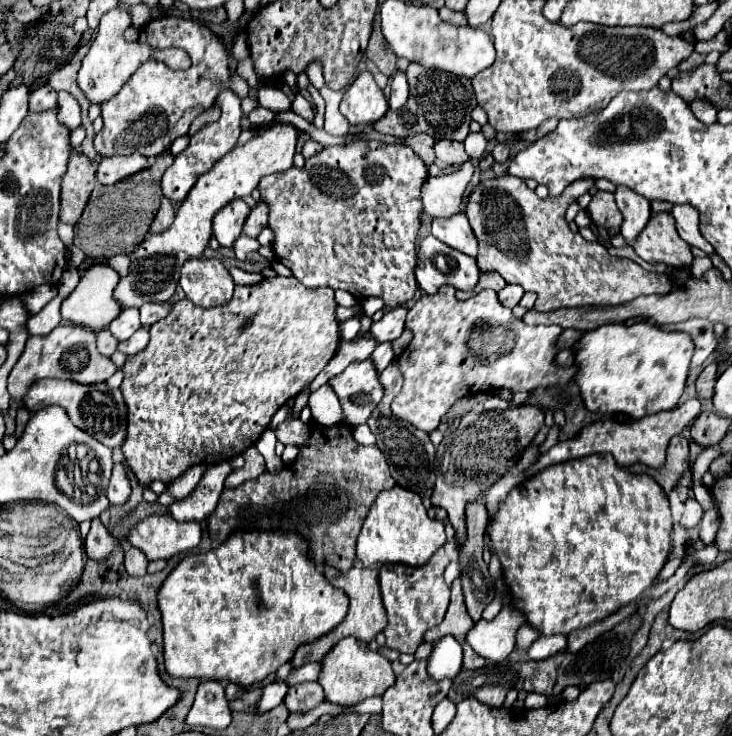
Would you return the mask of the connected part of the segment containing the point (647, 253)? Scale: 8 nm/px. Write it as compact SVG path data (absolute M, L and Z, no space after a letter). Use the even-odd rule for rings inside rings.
M670 213L652 215L648 225L634 241L634 251L646 263L664 263L668 267L688 267L692 263L690 245L680 239Z

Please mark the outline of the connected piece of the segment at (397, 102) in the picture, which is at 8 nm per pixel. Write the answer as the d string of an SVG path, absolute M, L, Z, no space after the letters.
M396 69L390 77L390 109L400 109L408 99L408 83L406 71Z

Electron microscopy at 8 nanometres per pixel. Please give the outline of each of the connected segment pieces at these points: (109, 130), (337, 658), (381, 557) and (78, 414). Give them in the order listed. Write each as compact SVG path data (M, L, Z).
M182 17L152 19L142 29L140 41L150 43L154 49L180 47L190 55L192 65L186 71L172 71L164 63L148 61L124 83L124 87L114 97L102 103L104 129L96 133L94 147L104 157L132 153L144 155L148 159L156 157L168 151L176 137L184 137L188 133L194 117L214 105L220 91L230 89L240 99L250 95L248 83L238 75L236 69L230 69L230 49L226 43L198 21L188 21Z
M344 637L340 639L320 661L322 669L318 673L318 683L324 689L324 699L334 705L342 707L354 707L362 703L364 699L370 697L382 697L386 689L390 689L396 683L396 675L392 671L392 663L376 653L370 651L366 643L354 639L354 637Z
M394 485L392 489L380 493L380 497L376 497L372 503L372 509L358 537L356 557L364 567L372 567L376 563L406 563L416 567L424 565L444 543L444 523L428 517L420 495L402 485Z
M40 379L32 389L28 391L28 397L24 399L24 405L30 411L40 411L48 405L60 405L70 415L72 423L78 429L84 429L88 435L98 439L102 445L114 449L120 447L126 439L128 429L128 409L122 399L120 389L98 389L94 385L80 385L74 381L62 381L62 379Z

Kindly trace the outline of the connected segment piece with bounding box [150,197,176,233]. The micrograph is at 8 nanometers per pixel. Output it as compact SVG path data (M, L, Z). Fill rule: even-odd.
M164 197L162 205L160 205L158 213L156 213L156 219L152 221L150 233L162 233L162 231L166 231L174 223L174 215L176 215L176 209L172 209L172 201L168 201Z

